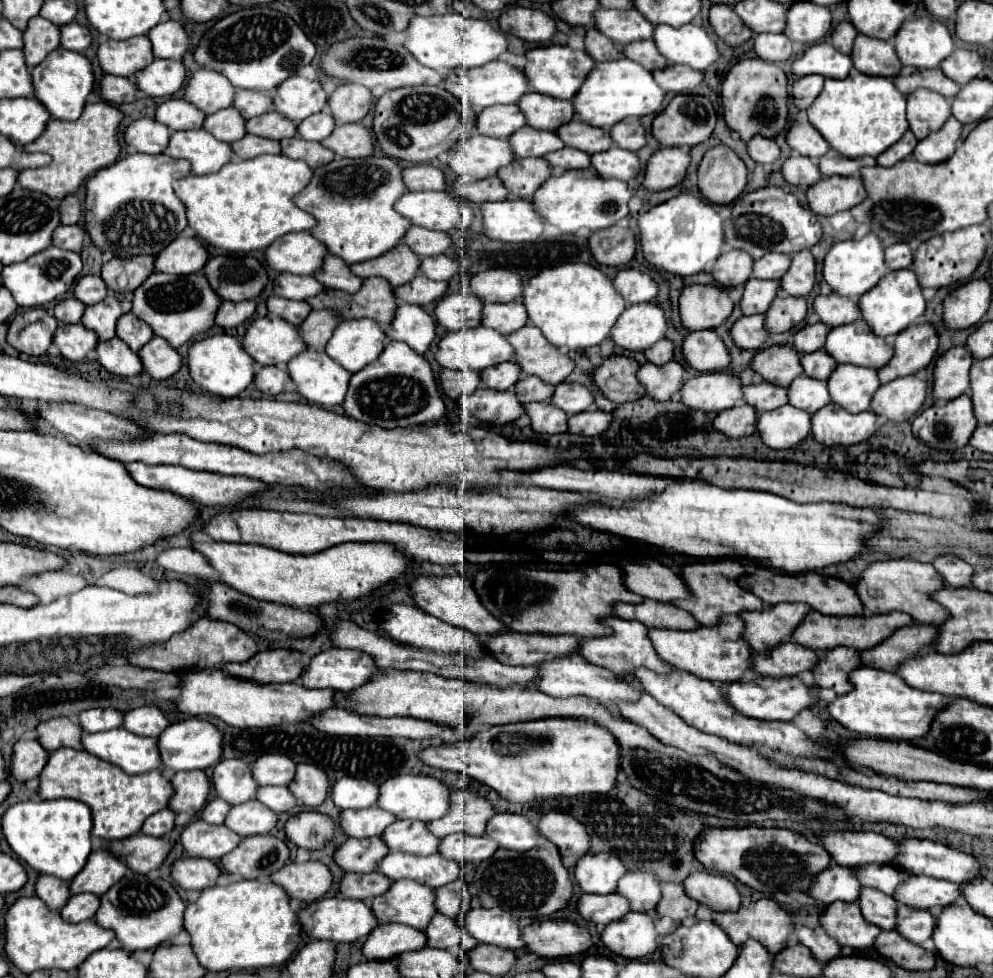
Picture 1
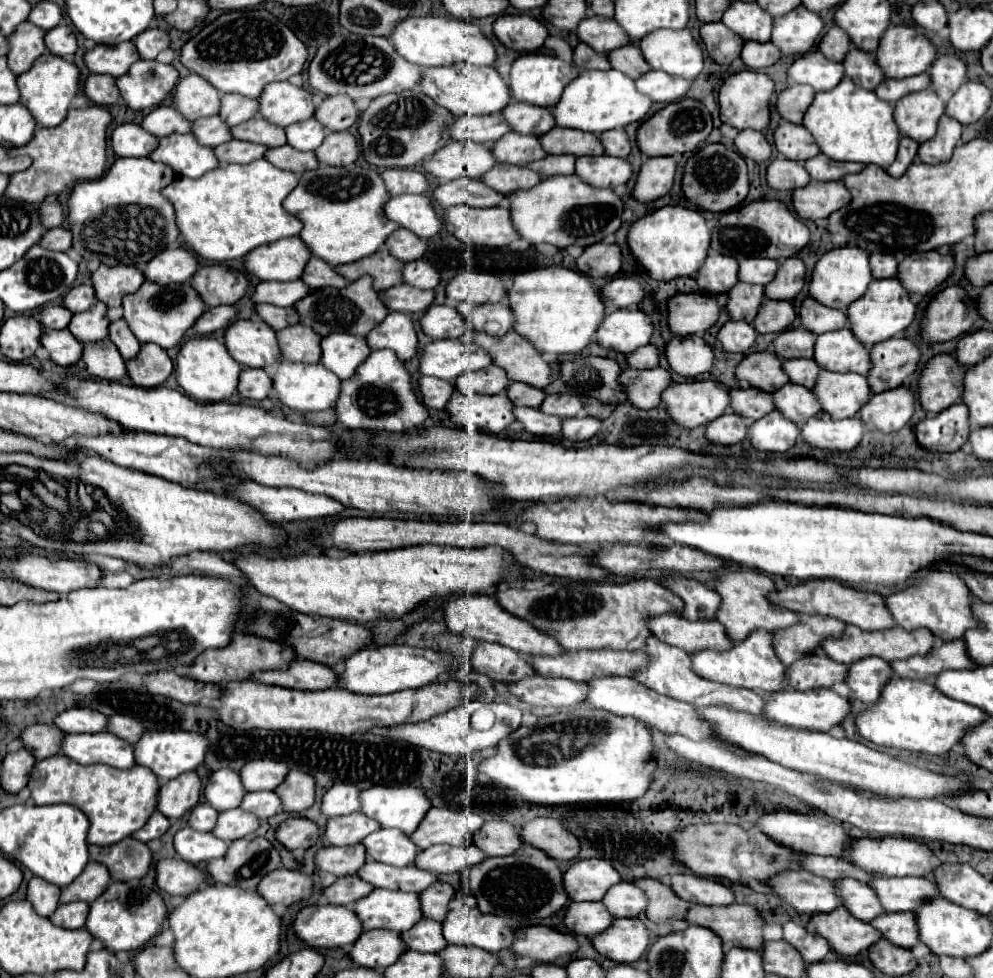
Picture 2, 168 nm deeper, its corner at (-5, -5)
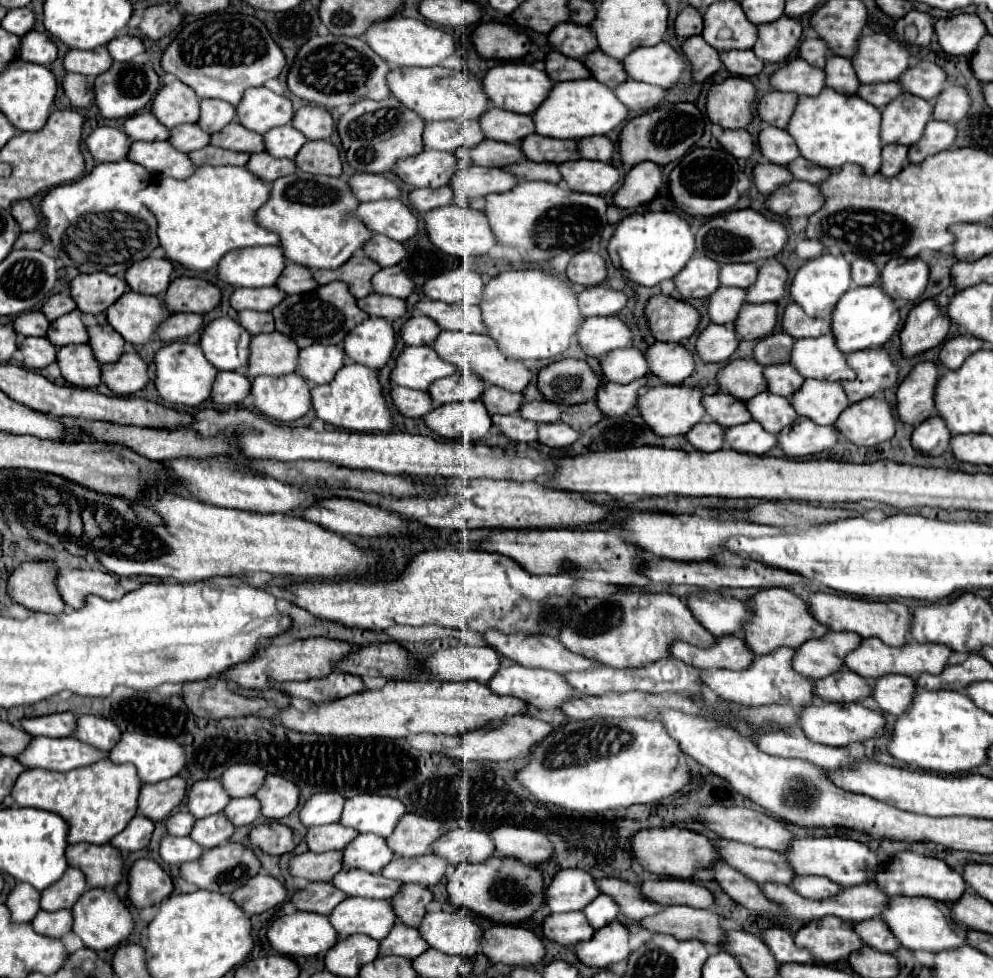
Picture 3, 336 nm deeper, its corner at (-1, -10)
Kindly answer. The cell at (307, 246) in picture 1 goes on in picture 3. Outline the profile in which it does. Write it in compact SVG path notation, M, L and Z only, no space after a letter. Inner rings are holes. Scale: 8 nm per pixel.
M247 247L229 251L217 267L219 279L235 287L271 287L285 269L283 247Z

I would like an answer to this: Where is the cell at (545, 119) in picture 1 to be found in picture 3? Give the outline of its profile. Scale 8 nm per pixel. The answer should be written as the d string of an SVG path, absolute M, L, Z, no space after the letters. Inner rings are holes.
M489 107L479 117L479 125L481 125L481 131L487 139L505 141L505 143L519 143L527 135L535 133L531 117L503 111L497 107Z

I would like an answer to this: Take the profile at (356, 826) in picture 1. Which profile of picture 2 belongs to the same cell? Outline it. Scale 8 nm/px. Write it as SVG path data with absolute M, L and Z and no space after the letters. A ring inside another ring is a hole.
M355 812L349 816L329 818L325 826L325 838L331 846L349 846L361 842L367 834L375 832L377 828L379 824L375 820L367 818L361 812Z

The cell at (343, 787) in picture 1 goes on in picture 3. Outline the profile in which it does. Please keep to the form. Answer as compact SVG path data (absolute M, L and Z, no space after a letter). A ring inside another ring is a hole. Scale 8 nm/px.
M335 791L315 793L315 795L309 797L309 801L299 811L301 823L307 825L307 827L337 823L341 819L343 805L345 805L345 797L341 797Z

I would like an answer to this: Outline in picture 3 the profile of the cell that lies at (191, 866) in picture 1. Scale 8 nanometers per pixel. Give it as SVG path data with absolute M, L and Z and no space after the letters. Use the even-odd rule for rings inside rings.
M139 859L129 871L129 899L141 907L151 907L175 893L173 879L153 859Z

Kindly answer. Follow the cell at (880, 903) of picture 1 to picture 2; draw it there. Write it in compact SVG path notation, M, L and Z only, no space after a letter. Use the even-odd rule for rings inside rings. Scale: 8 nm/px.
M855 878L837 880L835 896L841 900L841 906L845 906L855 918L863 922L871 922L875 916L883 914L883 908L877 902L875 892Z

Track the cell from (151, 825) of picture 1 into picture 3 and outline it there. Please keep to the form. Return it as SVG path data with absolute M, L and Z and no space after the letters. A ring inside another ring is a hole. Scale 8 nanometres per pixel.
M137 815L127 825L127 829L123 829L119 835L115 835L115 839L111 839L111 845L119 847L121 851L139 851L149 845L151 833L153 833L153 821L147 819L145 815Z

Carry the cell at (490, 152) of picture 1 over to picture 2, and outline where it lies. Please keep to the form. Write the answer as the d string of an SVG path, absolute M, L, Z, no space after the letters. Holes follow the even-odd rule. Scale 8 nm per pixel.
M449 142L423 162L425 172L437 180L455 180L463 176L481 178L493 166L495 156L491 148L477 142Z

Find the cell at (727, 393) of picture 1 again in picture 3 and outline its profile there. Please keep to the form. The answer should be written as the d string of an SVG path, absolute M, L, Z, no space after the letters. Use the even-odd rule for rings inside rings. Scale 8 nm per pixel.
M659 385L659 387L651 387L647 393L643 393L639 397L639 411L641 411L641 417L645 419L645 423L659 437L687 435L689 429L705 417L705 407L703 407L701 399L703 399L703 391L699 387Z

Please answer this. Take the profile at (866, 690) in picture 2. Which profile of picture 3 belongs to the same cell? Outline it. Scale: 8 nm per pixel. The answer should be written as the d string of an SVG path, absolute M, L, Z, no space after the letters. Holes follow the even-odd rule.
M883 675L871 681L875 703L889 715L901 715L911 703L911 691L915 691L915 683L907 675Z

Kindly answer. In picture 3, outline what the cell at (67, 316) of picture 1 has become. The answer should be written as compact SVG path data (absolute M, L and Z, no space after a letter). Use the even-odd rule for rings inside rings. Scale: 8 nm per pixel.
M27 311L23 315L19 315L15 319L15 331L21 333L23 337L45 337L49 327L51 327L51 321L41 313L41 311Z

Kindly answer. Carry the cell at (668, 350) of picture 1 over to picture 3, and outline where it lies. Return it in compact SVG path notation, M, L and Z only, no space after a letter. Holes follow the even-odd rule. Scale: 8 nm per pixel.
M627 347L623 351L611 351L611 355L605 355L605 359L601 359L601 367L607 381L615 383L631 383L649 373L645 355L635 347Z

